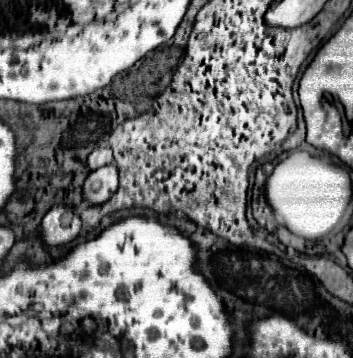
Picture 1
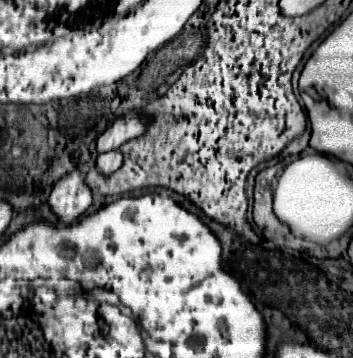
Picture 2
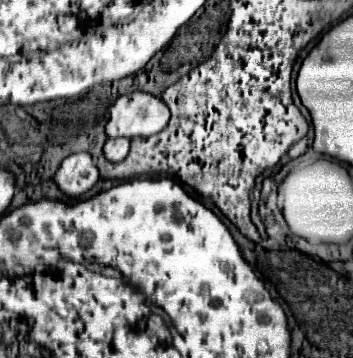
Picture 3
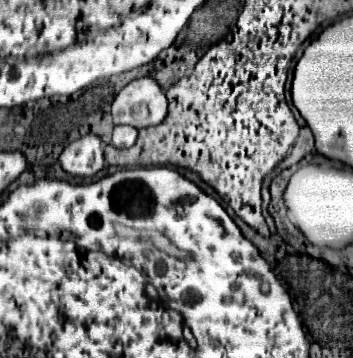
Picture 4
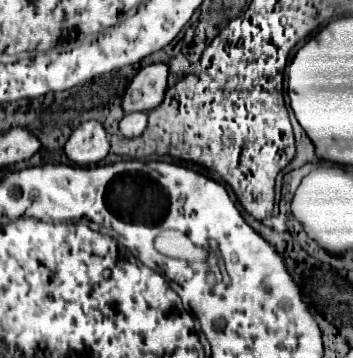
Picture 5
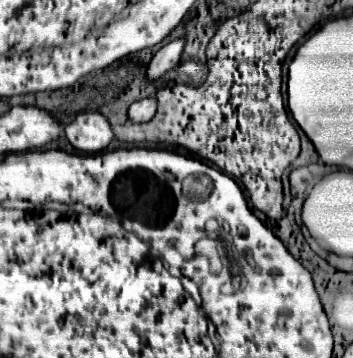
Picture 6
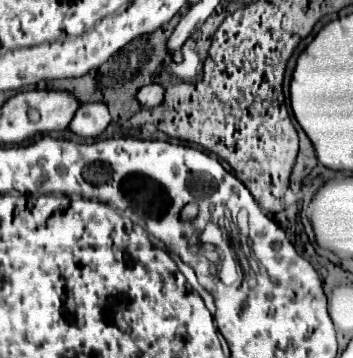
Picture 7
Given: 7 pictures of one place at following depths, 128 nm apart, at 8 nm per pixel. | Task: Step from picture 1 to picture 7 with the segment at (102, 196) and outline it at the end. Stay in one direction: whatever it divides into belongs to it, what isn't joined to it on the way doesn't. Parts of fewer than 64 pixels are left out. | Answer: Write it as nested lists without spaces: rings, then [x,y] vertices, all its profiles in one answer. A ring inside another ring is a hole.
[[[150,84],[150,86],[142,86],[136,94],[136,98],[140,100],[142,106],[158,106],[164,98],[164,86],[162,84]]]

